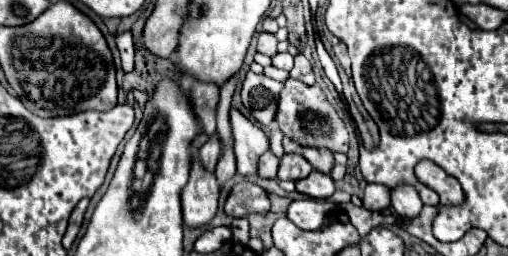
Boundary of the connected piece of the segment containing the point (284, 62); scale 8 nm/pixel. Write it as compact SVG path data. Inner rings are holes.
M277 53L277 55L273 57L273 65L275 65L277 69L291 71L291 67L293 67L293 55L291 55L291 53Z

